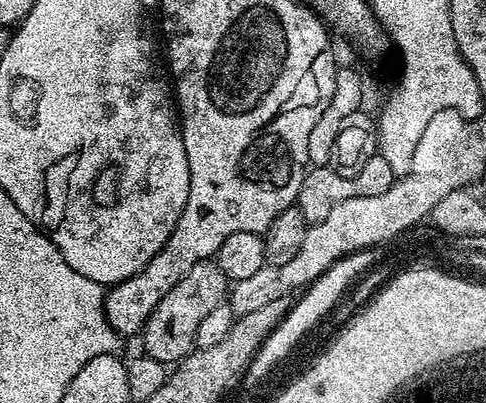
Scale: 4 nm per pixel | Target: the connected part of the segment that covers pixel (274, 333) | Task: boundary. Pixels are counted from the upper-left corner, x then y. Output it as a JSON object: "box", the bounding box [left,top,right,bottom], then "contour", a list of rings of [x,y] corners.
{"box":[246,247,383,378],"contour":[[[375,247],[373,249],[363,249],[360,252],[346,254],[340,260],[338,260],[331,268],[320,276],[311,284],[307,286],[307,289],[297,298],[298,303],[289,311],[288,315],[276,325],[263,343],[260,351],[256,354],[250,363],[249,368],[246,369],[252,378],[262,378],[266,376],[268,371],[274,367],[274,361],[278,357],[282,357],[286,353],[286,349],[294,343],[296,337],[300,337],[300,333],[304,329],[308,329],[316,317],[324,318],[330,315],[337,305],[342,301],[340,300],[342,295],[351,288],[350,283],[353,283],[360,277],[362,273],[362,267],[366,267],[368,263],[377,264],[381,259],[383,250]]]}

